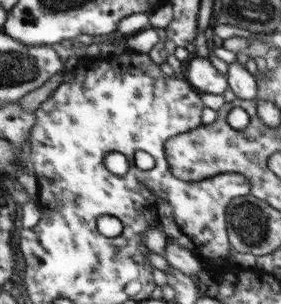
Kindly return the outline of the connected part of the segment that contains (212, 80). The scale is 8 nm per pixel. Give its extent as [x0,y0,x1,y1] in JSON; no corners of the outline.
[187,56,228,95]

